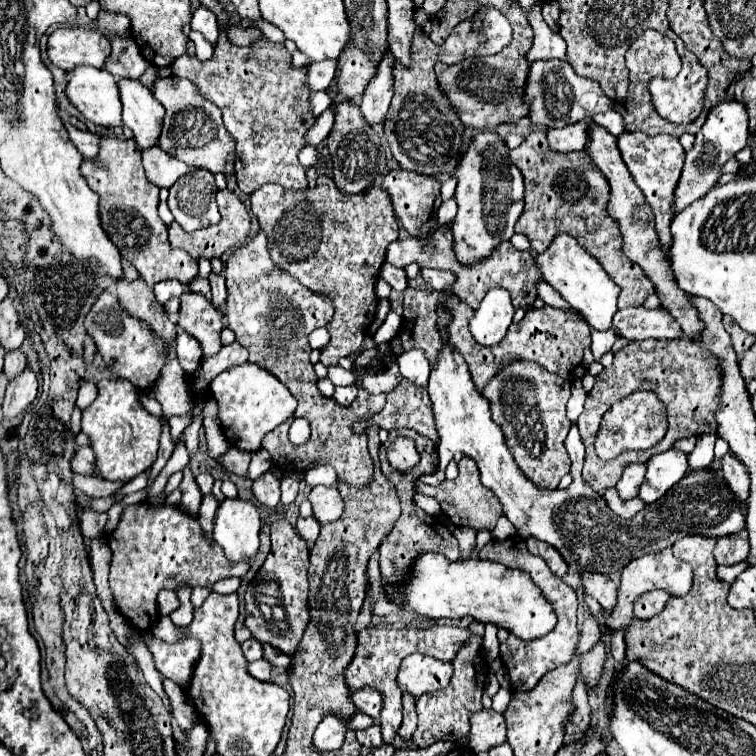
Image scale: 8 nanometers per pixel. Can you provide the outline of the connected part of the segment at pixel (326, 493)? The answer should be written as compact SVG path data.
M316 486L310 492L310 504L314 510L314 518L320 524L330 524L342 516L344 500L336 486Z

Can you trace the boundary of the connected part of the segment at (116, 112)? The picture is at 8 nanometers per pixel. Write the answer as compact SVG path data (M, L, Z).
M78 66L68 76L66 94L86 120L106 128L122 124L118 84L110 72L102 68Z

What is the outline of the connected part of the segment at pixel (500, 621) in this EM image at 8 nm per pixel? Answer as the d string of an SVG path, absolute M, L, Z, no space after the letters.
M424 552L414 558L414 564L410 566L410 572L404 582L392 586L392 594L388 598L402 610L408 610L418 616L426 618L464 618L472 616L480 622L492 622L496 626L506 628L508 632L514 632L522 640L534 640L544 634L548 634L556 626L556 614L552 606L546 602L538 586L530 580L530 576L522 570L510 570L504 564L490 562L490 560L448 560L446 556L440 556L438 552Z

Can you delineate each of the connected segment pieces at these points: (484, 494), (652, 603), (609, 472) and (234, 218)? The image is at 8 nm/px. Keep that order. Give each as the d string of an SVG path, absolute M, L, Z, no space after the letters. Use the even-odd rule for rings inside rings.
M464 456L460 460L460 474L454 480L444 480L438 486L428 486L420 480L414 480L414 490L434 496L440 506L442 512L456 524L456 526L472 526L476 530L494 530L496 520L502 516L502 506L498 504L498 498L494 496L494 492L490 492L480 480L478 480L478 468L474 464L474 460L470 460L468 456Z
M652 590L652 592L646 592L642 594L636 602L634 602L634 614L636 618L652 618L656 616L658 612L662 612L662 608L666 606L670 594L664 592L664 590Z
M682 336L678 340L630 342L628 346L618 350L612 366L604 368L596 376L596 384L594 384L592 392L586 396L584 412L580 414L580 418L576 422L580 436L582 436L582 442L586 446L586 460L584 460L584 470L582 470L584 480L598 494L602 494L602 492L606 492L606 488L616 486L626 464L630 464L630 462L644 464L650 456L668 450L680 438L700 436L700 434L706 434L706 432L714 434L716 428L718 428L718 424L714 422L714 412L718 408L718 386L720 386L718 382L720 382L720 372L716 368L714 356L704 352L698 346L698 342L690 342L690 338L686 338L686 336ZM676 366L680 366L680 368L676 368ZM638 390L650 390L664 402L666 420L668 420L666 436L648 450L624 452L616 460L610 460L610 462L600 460L598 456L594 456L594 438L596 438L596 430L600 428L600 420L602 420L604 412L616 400L622 400L630 394L638 392Z
M220 190L216 194L216 202L218 202L218 208L220 208L220 222L210 226L210 228L202 228L198 232L184 232L182 228L178 228L178 222L172 222L168 226L168 238L170 238L170 246L174 248L180 248L184 252L188 252L194 260L200 260L200 258L206 258L206 260L212 260L212 258L222 258L226 256L230 250L242 246L246 240L248 240L248 234L250 234L250 214L246 210L246 206L238 200L238 196L230 190Z

